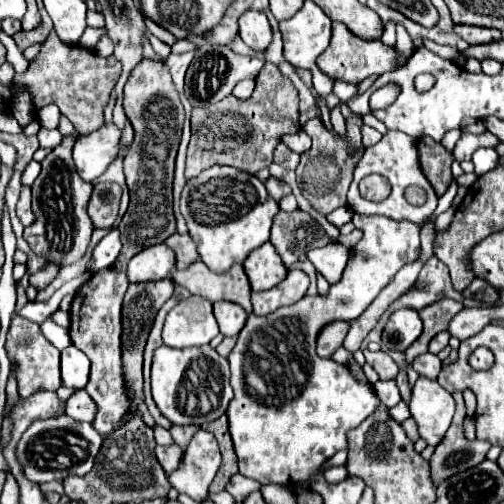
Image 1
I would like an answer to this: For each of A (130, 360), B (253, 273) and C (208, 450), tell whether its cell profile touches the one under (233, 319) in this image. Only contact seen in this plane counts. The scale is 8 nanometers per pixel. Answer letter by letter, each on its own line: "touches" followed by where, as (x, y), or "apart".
A: apart
B: apart
C: apart

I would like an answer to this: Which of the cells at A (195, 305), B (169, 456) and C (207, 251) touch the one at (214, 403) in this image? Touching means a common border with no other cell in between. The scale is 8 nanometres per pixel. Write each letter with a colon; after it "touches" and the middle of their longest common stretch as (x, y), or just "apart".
A: touches (185, 347)
B: apart
C: apart

